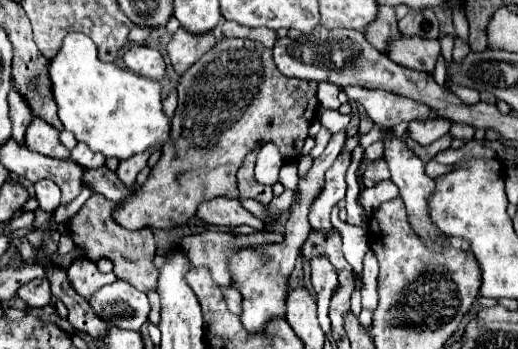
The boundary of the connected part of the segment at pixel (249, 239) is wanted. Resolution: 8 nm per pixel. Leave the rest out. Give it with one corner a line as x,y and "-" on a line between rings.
207,230
181,240
183,252
189,256
191,264
207,266
213,280
219,286
231,286
231,274
227,268
227,254
237,248
259,246
259,244
280,243
283,235
279,232
253,232
253,234
229,234
219,230

